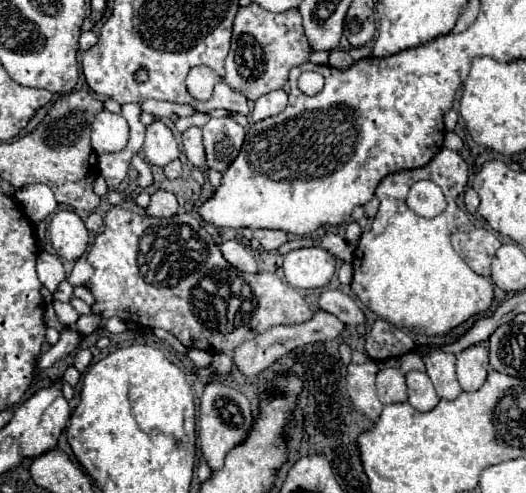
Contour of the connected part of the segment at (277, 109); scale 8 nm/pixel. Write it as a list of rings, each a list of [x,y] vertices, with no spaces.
[[[278,89],[278,91],[270,91],[266,95],[262,95],[256,103],[254,103],[254,109],[252,109],[252,119],[254,121],[262,121],[262,119],[268,119],[268,117],[274,117],[278,113],[282,113],[288,105],[288,93],[284,89]]]

